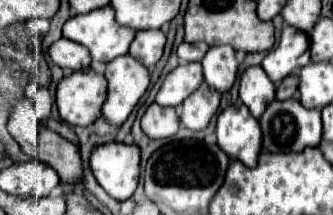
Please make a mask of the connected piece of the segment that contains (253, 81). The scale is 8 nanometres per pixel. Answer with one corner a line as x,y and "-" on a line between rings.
249,67
241,75
241,85
239,85
239,97
241,101
249,107
251,115
259,119
267,107
275,99
275,85
263,71
263,67

